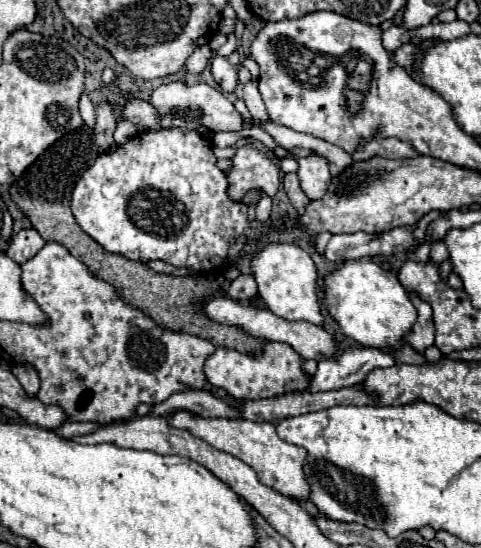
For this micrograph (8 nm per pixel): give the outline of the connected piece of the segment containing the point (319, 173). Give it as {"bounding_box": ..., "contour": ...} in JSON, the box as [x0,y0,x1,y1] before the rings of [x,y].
{"bounding_box":[298,155,330,201],"contour":[[[310,155],[310,157],[298,159],[298,165],[300,165],[298,179],[306,197],[312,201],[322,199],[330,185],[330,169],[326,159],[318,155]]]}

